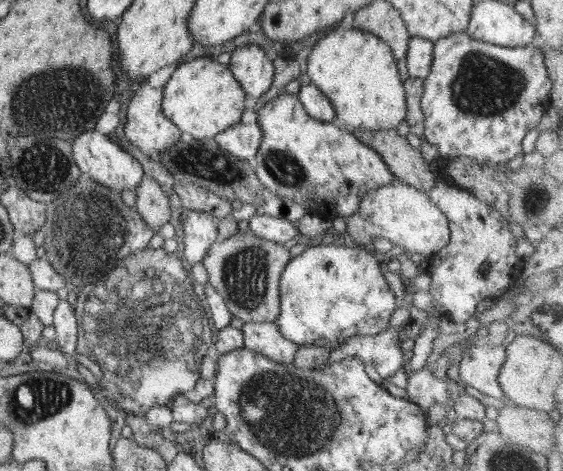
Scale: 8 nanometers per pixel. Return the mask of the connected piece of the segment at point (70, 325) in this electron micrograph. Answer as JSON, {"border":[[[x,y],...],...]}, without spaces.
{"border":[[[59,299],[56,311],[53,315],[53,323],[56,330],[55,344],[60,346],[60,350],[66,355],[76,356],[78,322],[75,312],[72,311],[67,300]]]}

